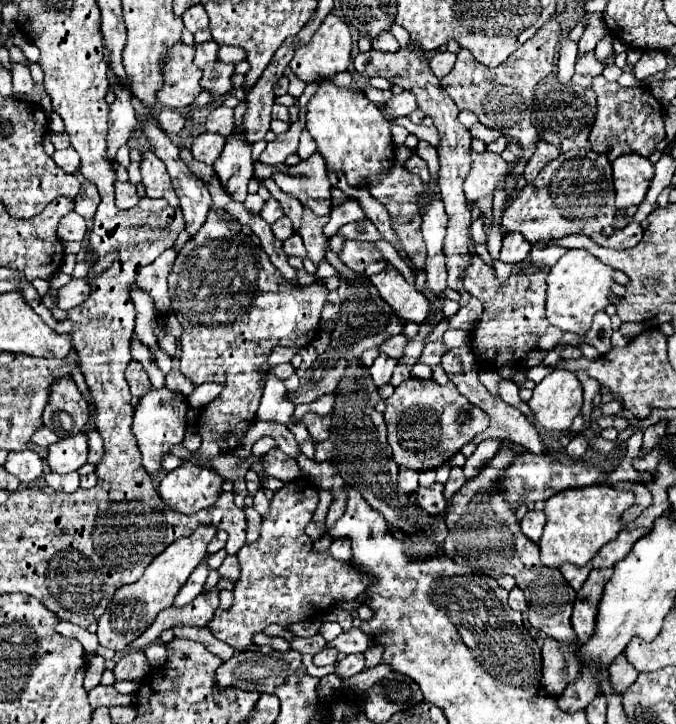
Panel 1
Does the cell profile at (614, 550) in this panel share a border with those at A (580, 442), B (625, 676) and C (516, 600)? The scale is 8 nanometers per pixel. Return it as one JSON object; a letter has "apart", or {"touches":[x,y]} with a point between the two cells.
{"A":"apart","B":"apart","C":"apart"}

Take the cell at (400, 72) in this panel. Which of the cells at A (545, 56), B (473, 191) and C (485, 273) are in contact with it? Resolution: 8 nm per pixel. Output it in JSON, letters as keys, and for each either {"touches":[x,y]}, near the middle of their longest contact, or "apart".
{"A":{"touches":[448,94]},"B":{"touches":[465,178]},"C":{"touches":[463,277]}}

